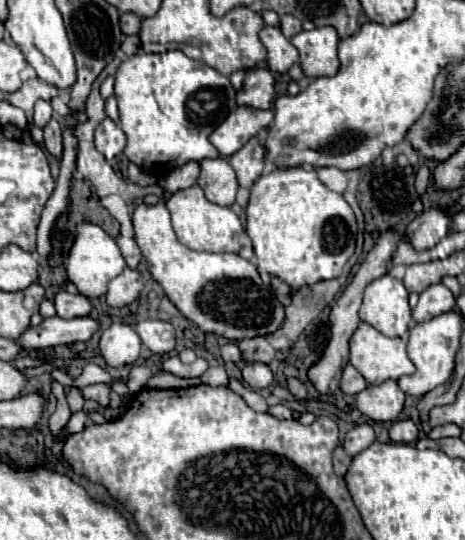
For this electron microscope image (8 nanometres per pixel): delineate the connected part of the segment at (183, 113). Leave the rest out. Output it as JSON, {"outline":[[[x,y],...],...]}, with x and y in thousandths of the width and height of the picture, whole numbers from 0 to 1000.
{"outline":[[[357,94],[357,98],[340,98],[340,102],[292,98],[292,102],[275,106],[249,128],[245,176],[254,183],[258,231],[275,257],[267,287],[288,306],[297,306],[301,313],[314,313],[331,324],[353,324],[370,309],[396,306],[400,298],[434,298],[443,291],[465,294],[469,280],[447,261],[447,254],[490,217],[490,209],[508,202],[508,187],[503,187],[508,169],[495,157],[490,143],[473,139],[456,124],[443,124],[443,120],[400,106],[391,94]]]}

